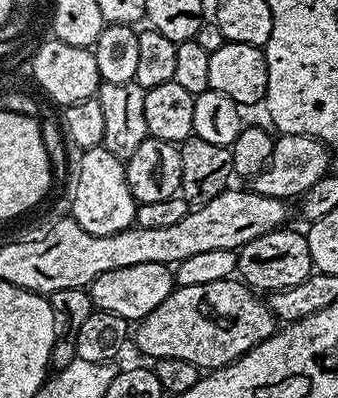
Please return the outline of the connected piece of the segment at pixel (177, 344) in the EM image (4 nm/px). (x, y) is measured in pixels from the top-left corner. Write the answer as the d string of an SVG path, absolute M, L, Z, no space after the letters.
M235 277L214 280L214 284L176 286L154 312L140 319L134 341L145 359L190 360L201 371L211 372L237 362L250 348L276 333L278 328L270 328L271 314L267 301Z

